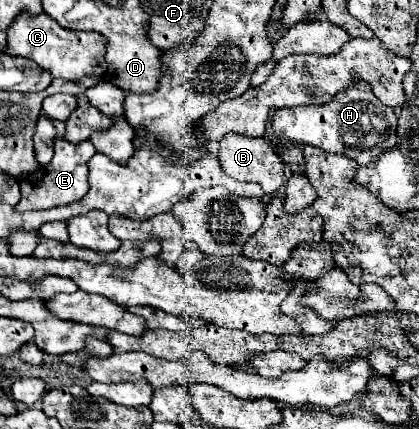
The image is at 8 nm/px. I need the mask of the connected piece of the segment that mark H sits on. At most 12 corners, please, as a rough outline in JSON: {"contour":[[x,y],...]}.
{"contour":[[363,79],[323,105],[275,109],[273,133],[369,165],[397,115]]}

